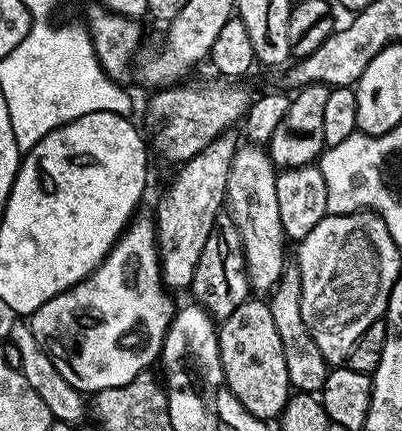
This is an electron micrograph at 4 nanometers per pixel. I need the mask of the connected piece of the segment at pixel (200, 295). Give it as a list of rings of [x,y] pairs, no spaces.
[[[220,213],[217,217],[209,233],[209,241],[205,241],[205,249],[201,249],[201,261],[197,261],[189,291],[195,294],[194,302],[216,321],[229,317],[229,313],[233,313],[233,309],[237,309],[237,305],[252,294],[251,283],[247,280],[241,233],[230,214]]]

